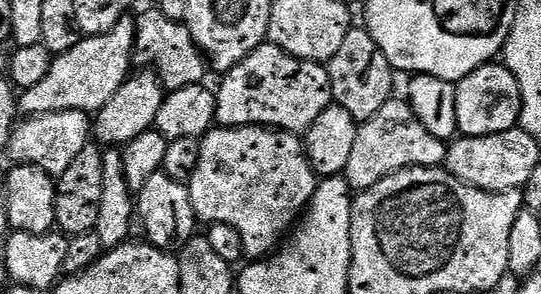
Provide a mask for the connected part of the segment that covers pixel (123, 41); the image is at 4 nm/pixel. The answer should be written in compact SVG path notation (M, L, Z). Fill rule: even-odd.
M125 19L119 21L109 33L102 33L99 37L85 36L77 40L73 49L59 54L53 60L50 71L46 79L42 79L42 83L37 83L19 94L19 112L35 115L77 109L81 113L95 114L129 76L133 36L133 22Z

